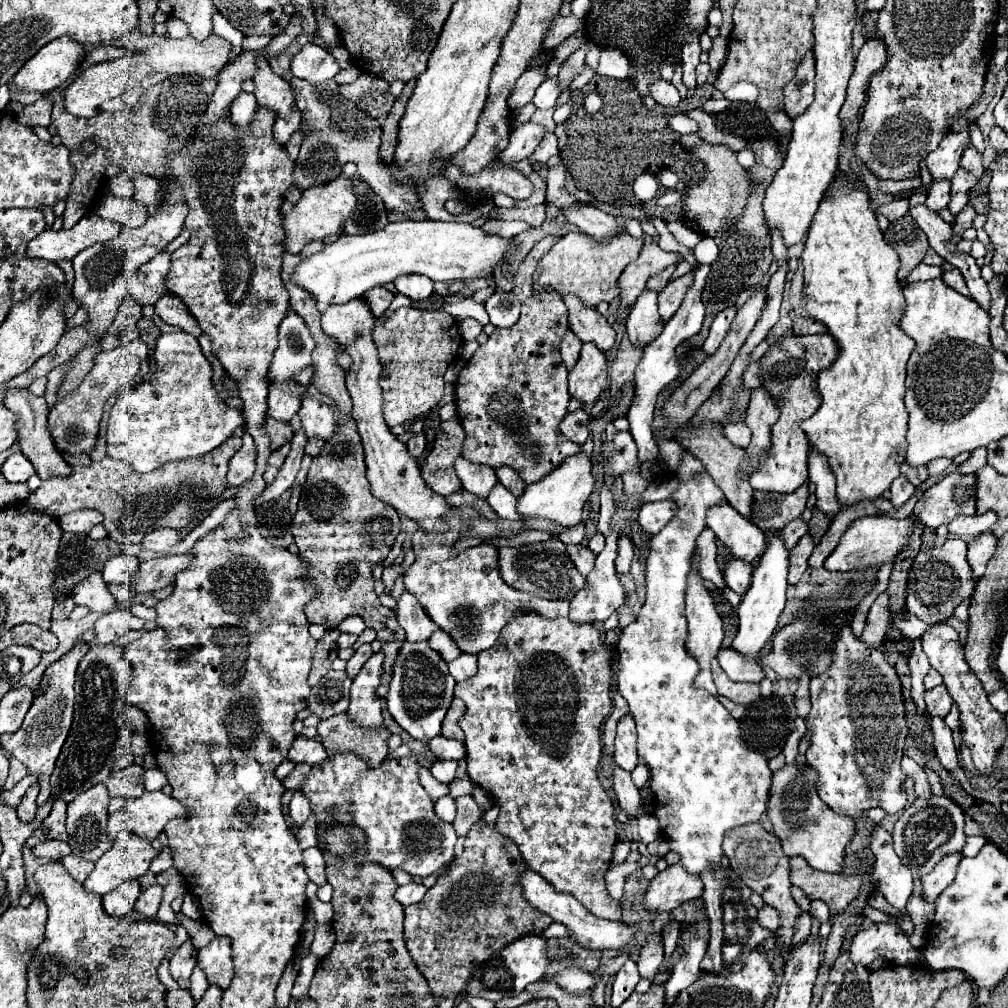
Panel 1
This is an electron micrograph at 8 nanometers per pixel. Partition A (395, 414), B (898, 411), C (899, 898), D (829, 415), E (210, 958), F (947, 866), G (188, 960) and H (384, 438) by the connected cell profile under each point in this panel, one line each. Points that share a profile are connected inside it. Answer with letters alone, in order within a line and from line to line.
A
B D
C
E
F
G
H

